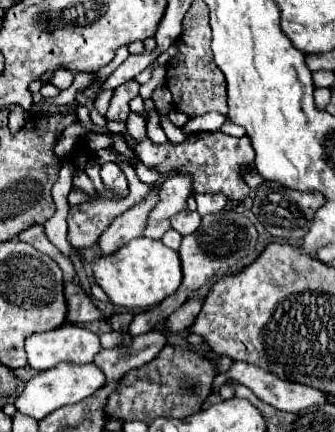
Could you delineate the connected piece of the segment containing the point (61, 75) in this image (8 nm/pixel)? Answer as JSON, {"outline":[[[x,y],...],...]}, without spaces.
{"outline":[[[63,68],[55,70],[53,76],[51,76],[51,84],[55,84],[57,88],[61,88],[61,86],[71,86],[71,82],[73,82],[73,72],[63,70]]]}

